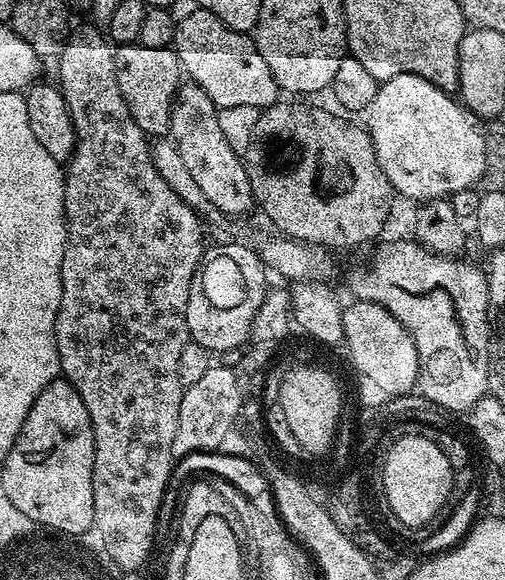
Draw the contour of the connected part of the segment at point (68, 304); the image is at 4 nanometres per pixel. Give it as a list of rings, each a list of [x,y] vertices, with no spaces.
[[[96,24],[81,25],[70,32],[65,40],[57,65],[57,77],[61,94],[65,96],[67,107],[71,111],[71,119],[75,127],[75,147],[73,155],[67,162],[65,174],[65,254],[61,268],[61,302],[55,319],[55,343],[61,364],[64,380],[69,381],[75,391],[79,391],[79,399],[83,399],[83,407],[87,407],[87,415],[91,415],[93,428],[93,523],[96,532],[107,543],[115,543],[119,557],[125,561],[135,559],[135,551],[152,548],[157,531],[157,516],[165,488],[169,482],[175,459],[171,455],[171,443],[175,443],[175,431],[179,431],[179,403],[183,386],[179,383],[179,355],[183,347],[191,339],[187,327],[187,295],[191,291],[191,279],[201,263],[203,244],[201,245],[202,218],[189,207],[160,177],[152,161],[151,145],[145,133],[131,119],[127,111],[127,103],[123,103],[123,95],[119,91],[119,83],[115,79],[114,46],[108,36],[101,33]]]

